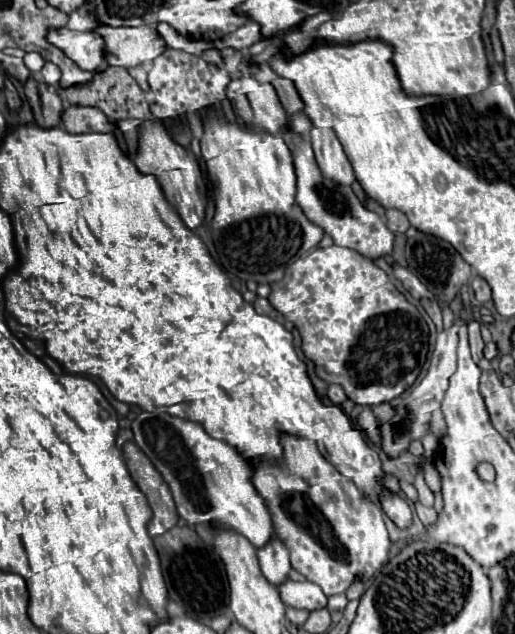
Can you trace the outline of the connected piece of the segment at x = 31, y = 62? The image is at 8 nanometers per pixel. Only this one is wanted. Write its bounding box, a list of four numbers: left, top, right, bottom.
[23,52,45,74]

